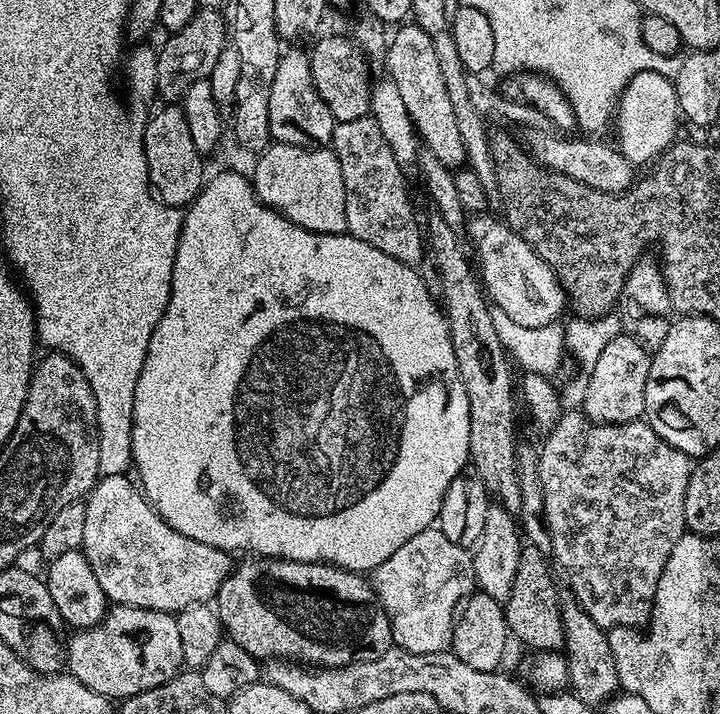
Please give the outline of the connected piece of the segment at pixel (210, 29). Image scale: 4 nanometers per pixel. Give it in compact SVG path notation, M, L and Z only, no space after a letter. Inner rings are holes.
M201 8L182 26L182 30L171 33L169 41L158 49L156 54L156 96L164 102L183 101L186 90L194 82L207 80L218 54L229 43L228 28L224 25L223 11L215 8Z

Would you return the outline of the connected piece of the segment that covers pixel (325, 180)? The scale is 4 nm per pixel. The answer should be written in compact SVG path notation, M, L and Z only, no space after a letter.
M272 142L257 160L260 161L250 172L250 179L263 204L283 212L287 220L311 232L335 236L347 233L346 186L342 182L342 166L331 147L299 148Z

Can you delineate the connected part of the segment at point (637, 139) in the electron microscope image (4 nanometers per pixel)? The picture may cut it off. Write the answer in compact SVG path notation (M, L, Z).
M650 70L635 76L618 97L614 128L615 124L615 143L633 166L655 161L657 156L672 147L677 139L676 127L682 124L675 83L667 75L654 74Z

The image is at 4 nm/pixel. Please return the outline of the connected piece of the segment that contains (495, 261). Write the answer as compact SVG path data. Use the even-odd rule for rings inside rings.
M476 214L466 224L466 236L472 239L476 247L478 275L489 301L506 310L507 317L519 326L538 327L559 321L560 311L566 308L564 287L560 279L552 267L509 224L503 219L495 220L492 216L495 215Z

